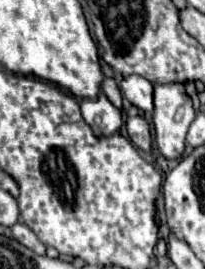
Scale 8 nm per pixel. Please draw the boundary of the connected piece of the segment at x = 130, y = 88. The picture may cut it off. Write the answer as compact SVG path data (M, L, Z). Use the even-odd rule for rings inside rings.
M125 77L121 81L123 95L141 111L151 113L153 111L153 83L149 83L145 77Z

